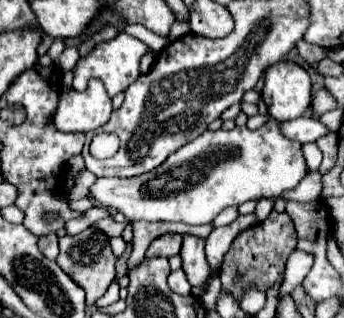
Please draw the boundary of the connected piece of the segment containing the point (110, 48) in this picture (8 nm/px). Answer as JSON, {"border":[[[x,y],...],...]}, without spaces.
{"border":[[[119,32],[117,38],[97,44],[87,56],[79,58],[79,62],[73,70],[73,88],[81,92],[81,90],[87,88],[89,78],[99,78],[99,80],[103,80],[109,96],[115,96],[117,92],[125,92],[127,86],[133,84],[137,80],[137,76],[141,74],[139,72],[139,62],[147,52],[149,52],[147,44],[143,44],[141,40],[137,40],[137,38],[133,38],[125,32]]]}

